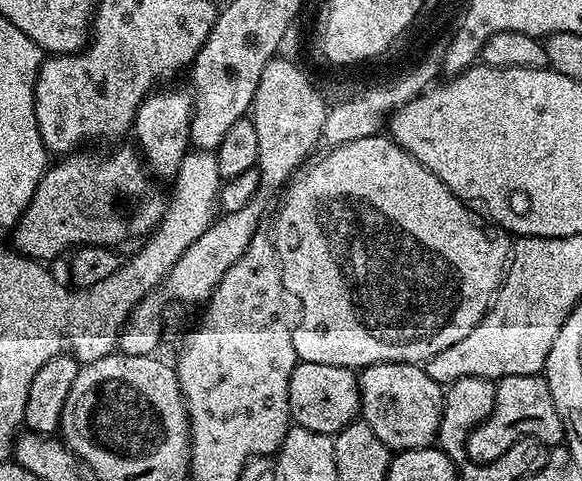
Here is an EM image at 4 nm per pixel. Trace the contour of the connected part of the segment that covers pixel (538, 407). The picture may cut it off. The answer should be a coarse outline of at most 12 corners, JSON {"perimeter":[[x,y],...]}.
{"perimeter":[[545,377],[497,379],[490,419],[466,442],[474,464],[518,438],[563,441]]}

